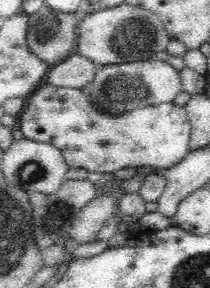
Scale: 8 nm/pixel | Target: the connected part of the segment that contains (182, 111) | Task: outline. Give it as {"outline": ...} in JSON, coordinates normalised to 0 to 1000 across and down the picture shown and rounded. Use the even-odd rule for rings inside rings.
{"outline":[[[210,288],[157,330],[124,340],[119,368],[81,403],[76,441],[110,458],[114,479],[233,497],[281,514],[329,580],[395,583],[424,597],[510,604],[576,583],[662,583],[662,576],[790,587],[862,563],[862,552],[905,528],[910,438],[881,372],[862,375],[795,354],[748,368],[652,375],[586,396],[533,396],[467,375],[395,306],[295,306]]]}

